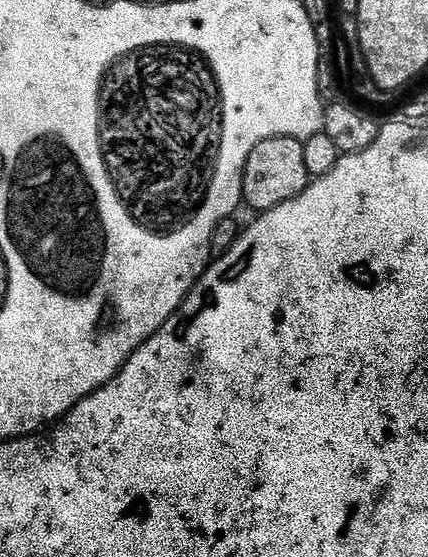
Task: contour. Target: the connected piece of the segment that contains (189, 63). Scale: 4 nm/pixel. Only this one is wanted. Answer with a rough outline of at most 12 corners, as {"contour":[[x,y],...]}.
{"contour":[[144,43],[97,80],[97,151],[158,239],[201,215],[221,93]]}

